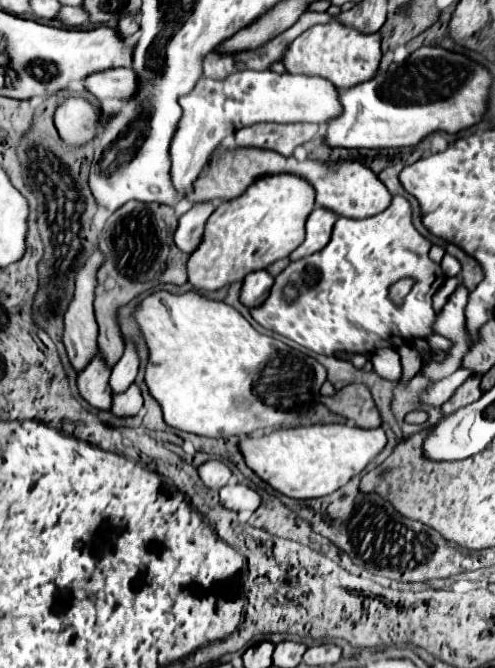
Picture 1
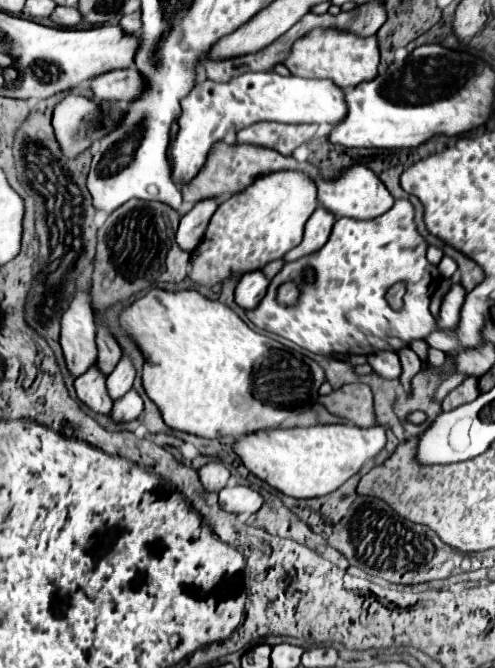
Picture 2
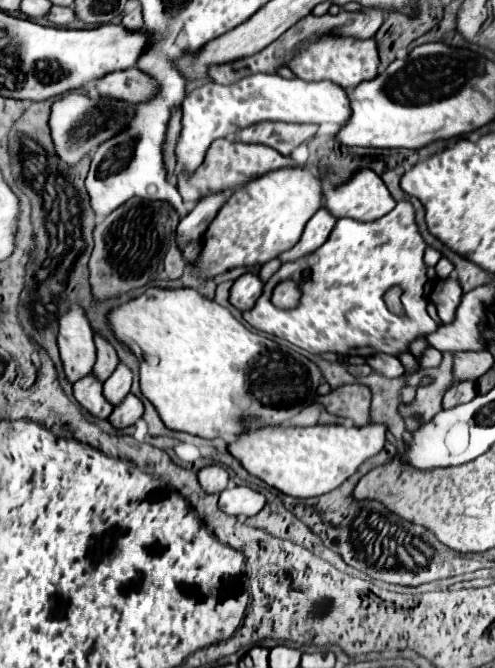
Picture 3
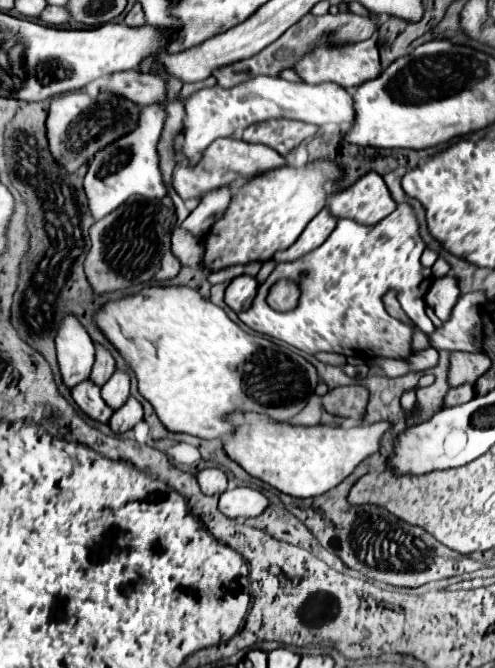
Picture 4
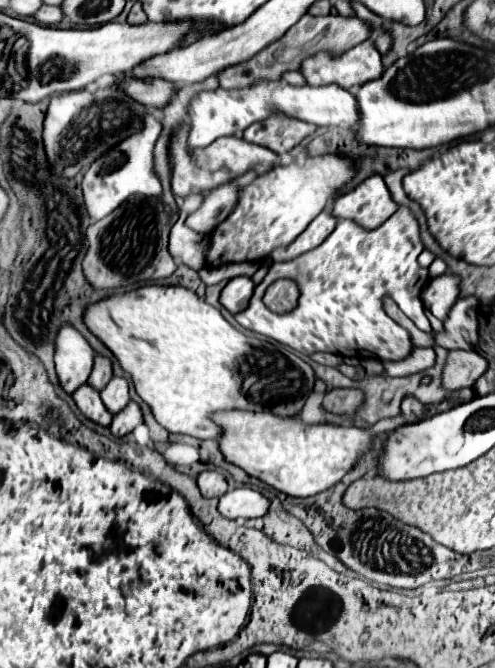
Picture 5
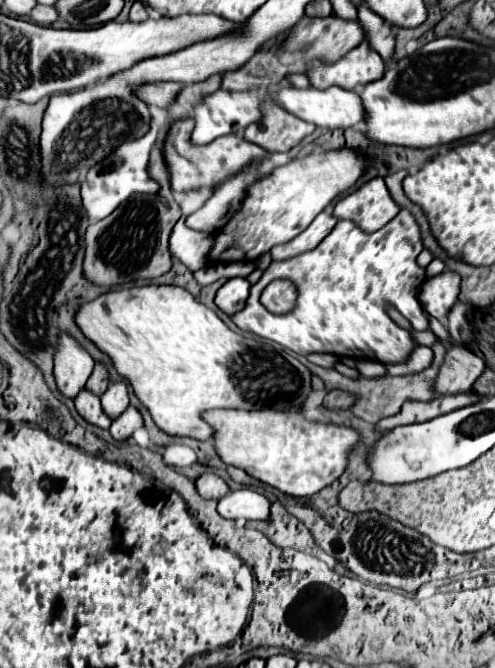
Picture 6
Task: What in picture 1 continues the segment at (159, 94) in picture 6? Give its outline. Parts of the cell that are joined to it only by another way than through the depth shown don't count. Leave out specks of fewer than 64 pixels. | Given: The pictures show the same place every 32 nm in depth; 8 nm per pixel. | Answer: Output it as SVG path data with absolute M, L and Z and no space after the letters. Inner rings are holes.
M110 68L88 76L84 84L98 100L126 100L132 92L136 92L136 72L132 72L132 68Z

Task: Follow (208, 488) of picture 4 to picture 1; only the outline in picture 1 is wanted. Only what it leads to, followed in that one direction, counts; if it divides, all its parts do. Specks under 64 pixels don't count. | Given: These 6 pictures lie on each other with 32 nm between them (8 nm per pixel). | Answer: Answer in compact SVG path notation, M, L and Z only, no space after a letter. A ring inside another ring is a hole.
M210 460L210 462L202 464L198 468L198 474L200 474L204 486L210 488L210 490L220 490L222 486L228 484L228 480L232 476L230 468L224 462L220 462L220 460Z

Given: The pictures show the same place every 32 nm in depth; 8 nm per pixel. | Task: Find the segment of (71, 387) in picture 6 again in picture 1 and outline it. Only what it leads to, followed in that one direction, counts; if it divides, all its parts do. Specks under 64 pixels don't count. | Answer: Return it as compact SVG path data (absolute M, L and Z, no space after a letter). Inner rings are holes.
M96 248L96 252L90 256L90 260L84 264L82 270L78 270L76 274L76 294L74 294L74 300L70 302L66 314L64 314L64 336L62 336L62 342L64 342L64 348L66 348L66 354L68 354L68 360L72 364L72 368L76 372L82 372L90 360L96 356L98 352L98 346L96 346L96 336L98 336L98 324L96 324L96 318L94 318L94 288L96 288L96 272L102 264L102 254L100 250Z

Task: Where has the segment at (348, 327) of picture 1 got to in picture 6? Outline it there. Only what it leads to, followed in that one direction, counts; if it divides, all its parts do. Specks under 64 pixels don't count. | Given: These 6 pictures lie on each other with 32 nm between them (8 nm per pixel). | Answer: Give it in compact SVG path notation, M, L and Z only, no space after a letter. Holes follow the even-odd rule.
M402 208L394 220L390 220L380 232L374 232L374 234L366 234L354 222L336 220L334 216L322 212L314 218L314 222L304 232L300 232L288 244L280 244L280 246L272 248L272 260L282 260L282 262L272 262L262 272L262 278L254 286L250 286L248 302L240 312L236 312L232 316L232 322L244 332L252 332L260 338L272 340L272 342L276 342L276 344L280 344L280 346L296 352L296 354L328 352L334 356L374 358L374 356L390 356L390 350L410 350L410 340L414 340L412 334L406 328L400 328L388 316L386 308L396 306L396 310L412 324L414 330L426 330L428 328L426 314L418 302L418 288L424 280L424 272L416 264L416 256L420 252L422 252L420 228L418 228L414 216L406 208ZM278 278L292 280L298 288L298 304L292 312L288 312L284 316L274 316L260 304L262 290L272 280L278 280Z

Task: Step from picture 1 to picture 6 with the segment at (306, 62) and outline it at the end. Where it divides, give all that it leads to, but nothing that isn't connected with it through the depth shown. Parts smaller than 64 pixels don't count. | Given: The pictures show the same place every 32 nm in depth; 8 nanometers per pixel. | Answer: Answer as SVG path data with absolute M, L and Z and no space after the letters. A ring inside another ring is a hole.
M368 42L352 48L332 66L314 62L308 70L308 78L314 88L340 86L344 90L354 90L356 86L366 86L372 80L378 80L380 76L384 76L384 62L380 54L368 46Z

